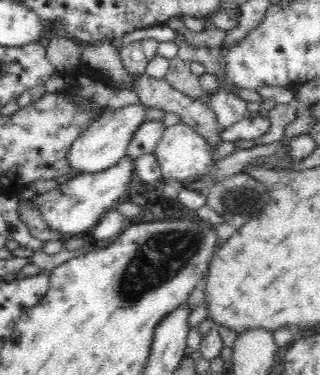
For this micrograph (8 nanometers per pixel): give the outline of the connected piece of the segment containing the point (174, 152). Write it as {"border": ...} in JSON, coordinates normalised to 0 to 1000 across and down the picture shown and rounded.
{"border":[[[569,325],[519,339],[478,411],[500,437],[506,469],[566,488],[644,469],[678,448],[650,379]]]}

